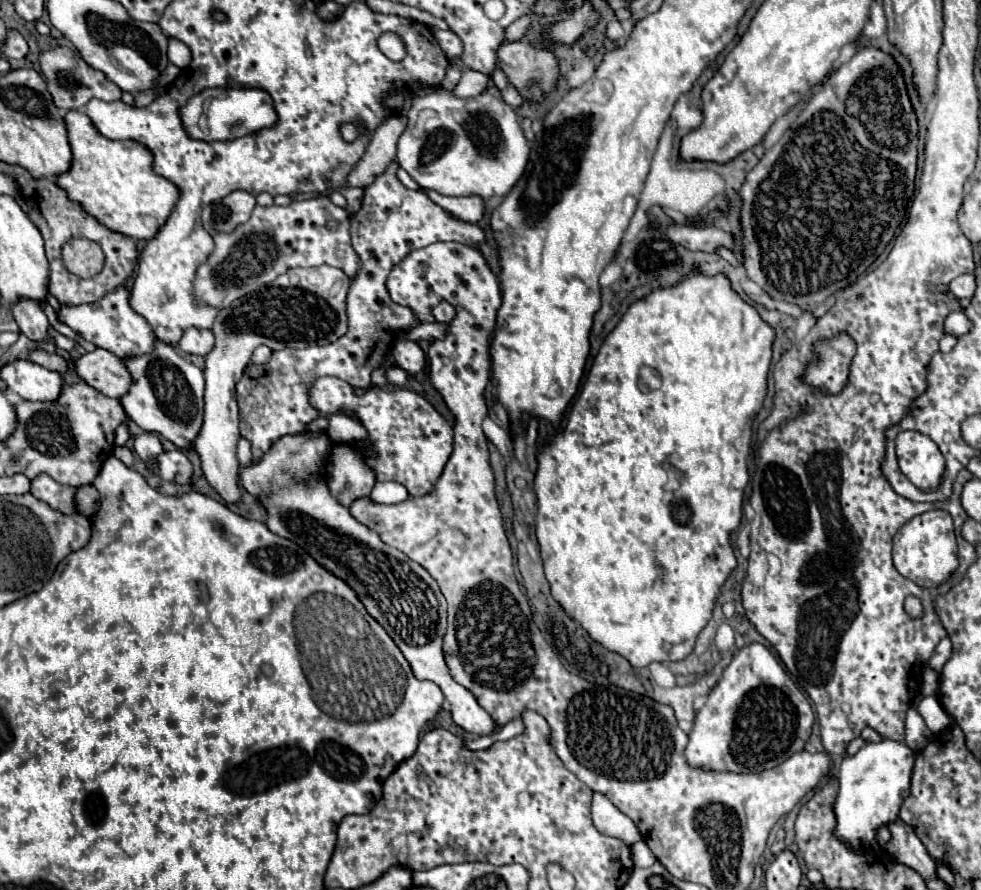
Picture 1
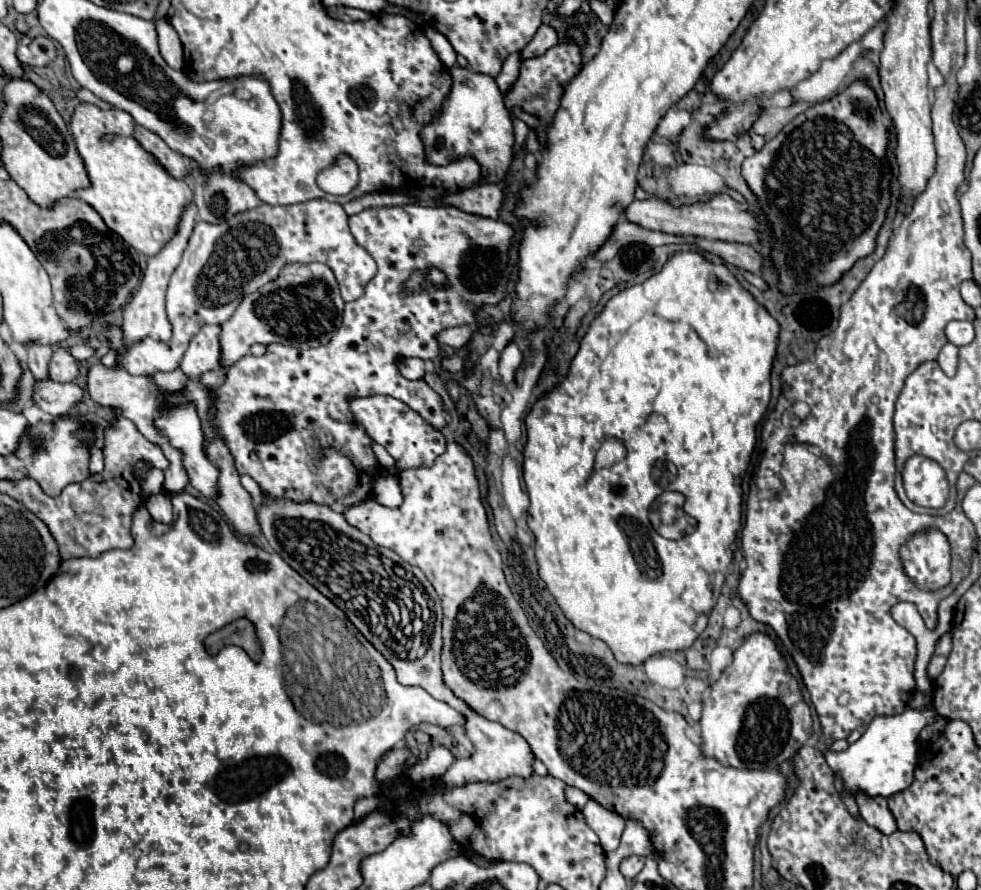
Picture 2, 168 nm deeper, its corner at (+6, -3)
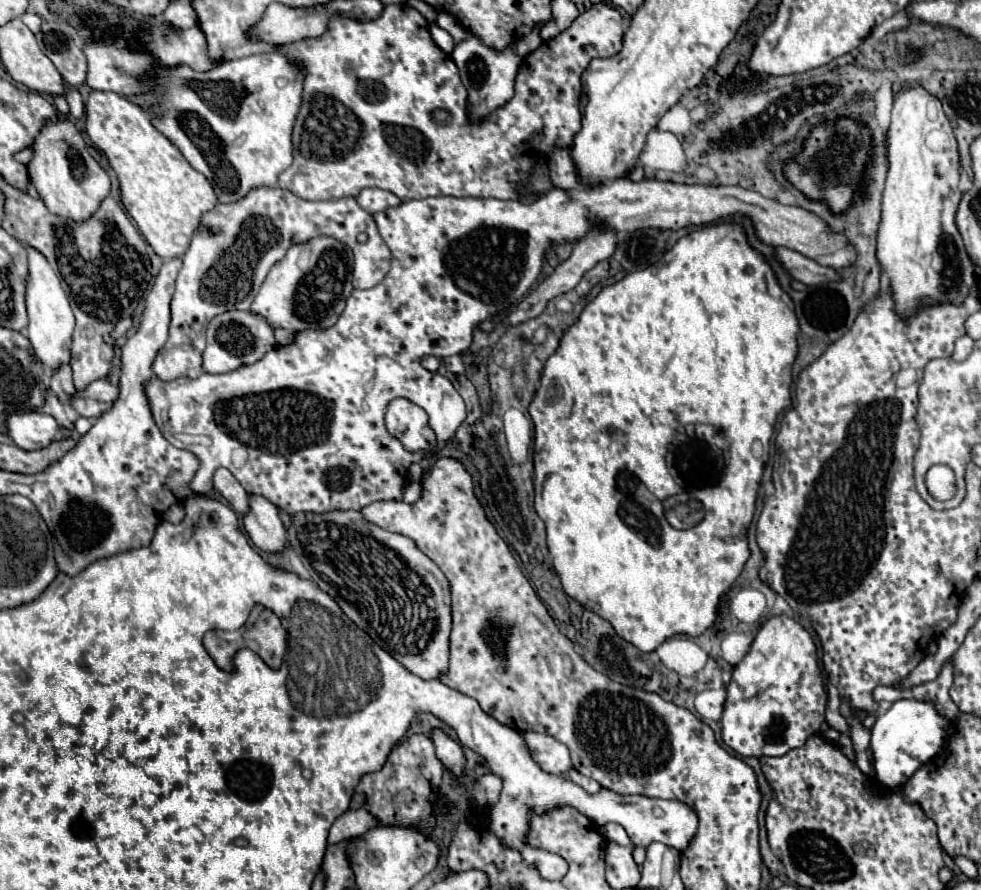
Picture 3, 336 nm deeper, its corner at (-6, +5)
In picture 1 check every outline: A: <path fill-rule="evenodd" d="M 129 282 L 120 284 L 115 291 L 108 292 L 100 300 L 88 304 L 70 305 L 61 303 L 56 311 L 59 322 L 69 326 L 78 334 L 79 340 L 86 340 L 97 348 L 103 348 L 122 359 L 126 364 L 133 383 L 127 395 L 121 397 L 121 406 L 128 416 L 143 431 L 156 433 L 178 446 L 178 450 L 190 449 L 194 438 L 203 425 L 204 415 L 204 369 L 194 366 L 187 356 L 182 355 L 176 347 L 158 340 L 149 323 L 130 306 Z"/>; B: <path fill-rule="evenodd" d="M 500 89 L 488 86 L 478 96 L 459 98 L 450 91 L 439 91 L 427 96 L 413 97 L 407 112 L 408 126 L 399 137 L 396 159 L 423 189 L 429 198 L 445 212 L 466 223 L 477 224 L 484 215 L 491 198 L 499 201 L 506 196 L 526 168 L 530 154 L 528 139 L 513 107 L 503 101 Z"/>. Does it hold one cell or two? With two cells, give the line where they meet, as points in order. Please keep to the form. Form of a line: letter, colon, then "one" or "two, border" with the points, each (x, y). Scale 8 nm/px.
A: two, border (157, 340), (152, 344), (149, 351), (136, 355), (126, 355), (122, 359)
B: two, border (424, 191), (430, 189), (450, 196), (478, 195), (486, 204)

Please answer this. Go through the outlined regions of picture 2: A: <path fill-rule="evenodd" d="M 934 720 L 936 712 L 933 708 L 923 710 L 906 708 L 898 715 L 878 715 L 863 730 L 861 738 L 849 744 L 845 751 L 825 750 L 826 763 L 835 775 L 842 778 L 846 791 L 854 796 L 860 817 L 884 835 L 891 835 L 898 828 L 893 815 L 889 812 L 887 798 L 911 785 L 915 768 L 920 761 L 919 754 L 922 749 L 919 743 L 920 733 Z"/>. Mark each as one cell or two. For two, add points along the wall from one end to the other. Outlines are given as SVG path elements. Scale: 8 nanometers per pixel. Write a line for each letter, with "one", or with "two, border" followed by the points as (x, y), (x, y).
A: two, border (854, 795), (860, 790), (869, 797), (879, 795), (886, 798)

